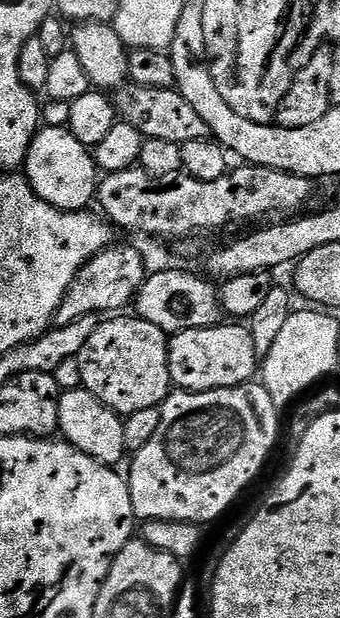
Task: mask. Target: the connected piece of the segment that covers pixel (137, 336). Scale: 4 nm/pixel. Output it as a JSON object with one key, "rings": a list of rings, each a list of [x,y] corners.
{"rings":[[[127,315],[100,320],[93,335],[89,335],[89,343],[81,347],[77,360],[81,367],[82,388],[120,415],[145,411],[145,407],[159,409],[173,392],[167,354],[168,334],[143,317],[123,316]]]}

